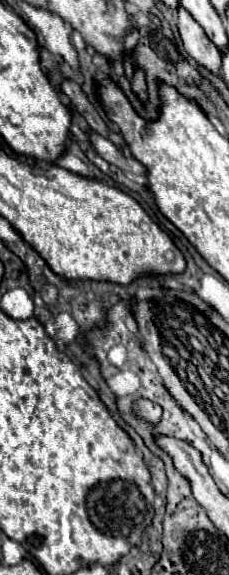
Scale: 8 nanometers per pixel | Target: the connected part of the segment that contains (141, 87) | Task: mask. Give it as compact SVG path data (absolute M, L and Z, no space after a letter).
M137 70L135 76L133 76L133 92L135 92L141 100L147 100L147 92L145 92L145 74L143 74L143 70Z

